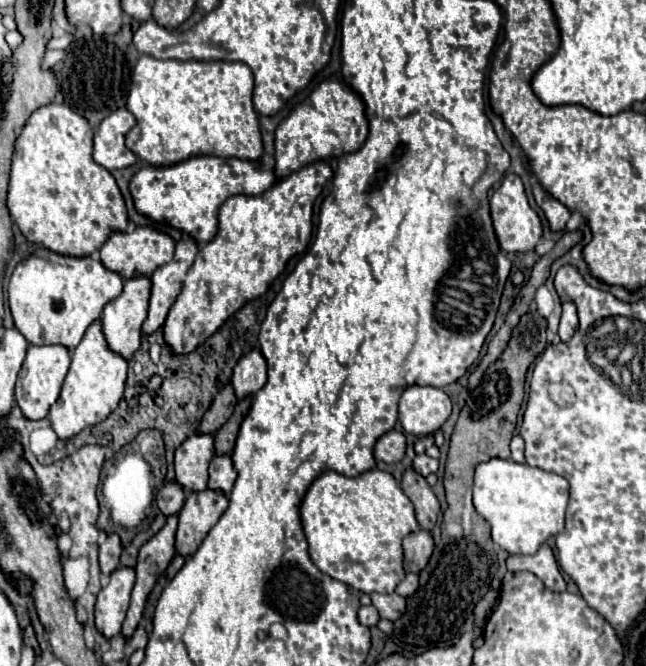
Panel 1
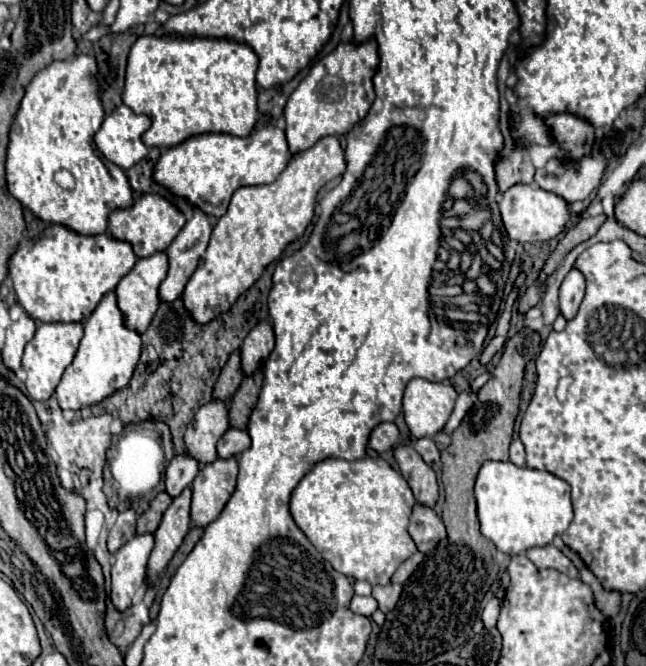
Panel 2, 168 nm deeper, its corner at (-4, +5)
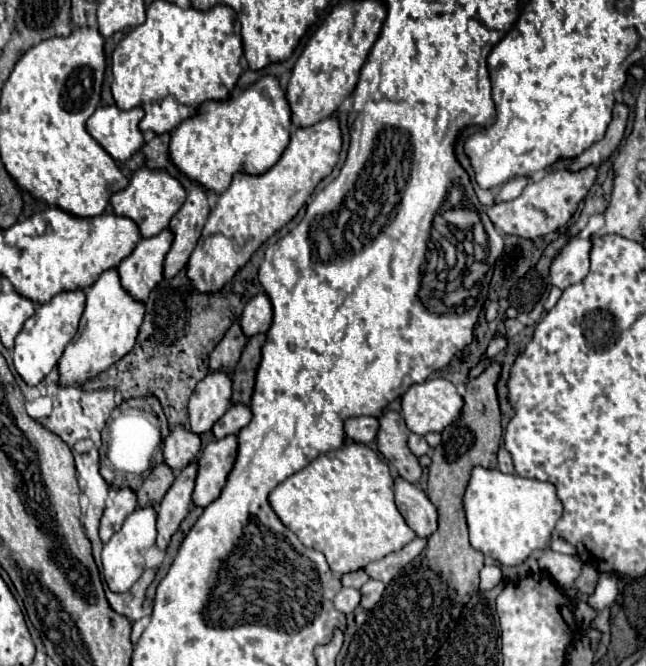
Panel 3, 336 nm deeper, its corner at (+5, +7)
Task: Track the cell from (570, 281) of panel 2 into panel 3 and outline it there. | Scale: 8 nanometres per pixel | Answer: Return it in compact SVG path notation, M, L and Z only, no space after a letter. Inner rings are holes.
M577 235L571 237L559 255L551 263L551 285L557 289L567 289L569 285L579 283L589 271L589 253L591 253L591 237Z

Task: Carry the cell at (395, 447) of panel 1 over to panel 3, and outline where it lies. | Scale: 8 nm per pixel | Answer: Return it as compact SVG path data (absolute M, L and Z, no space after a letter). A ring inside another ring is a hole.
M351 417L345 421L345 433L357 443L371 443L377 435L379 421L375 417Z

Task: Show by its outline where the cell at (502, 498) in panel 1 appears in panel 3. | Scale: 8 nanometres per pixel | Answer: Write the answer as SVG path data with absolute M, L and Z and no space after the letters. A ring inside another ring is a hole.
M475 467L465 491L465 513L469 525L471 547L501 565L521 565L533 551L549 545L563 505L557 499L555 487L537 479L505 475L499 469Z

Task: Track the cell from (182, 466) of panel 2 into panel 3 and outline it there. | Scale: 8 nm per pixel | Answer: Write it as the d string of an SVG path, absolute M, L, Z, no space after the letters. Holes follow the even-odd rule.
M175 425L169 437L163 441L165 463L175 471L181 471L185 465L189 465L199 455L199 449L201 437L197 433L191 433L187 425Z

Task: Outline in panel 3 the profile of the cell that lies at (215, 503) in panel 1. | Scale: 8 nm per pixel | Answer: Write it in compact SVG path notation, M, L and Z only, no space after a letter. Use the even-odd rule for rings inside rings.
M237 435L217 439L205 447L199 455L199 475L195 481L193 503L207 507L215 501L227 481L229 471L233 469L237 457Z

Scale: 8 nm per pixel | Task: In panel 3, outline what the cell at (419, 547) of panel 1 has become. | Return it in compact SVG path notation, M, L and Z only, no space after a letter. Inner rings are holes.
M395 477L395 503L407 525L419 537L429 537L437 529L437 509L415 483Z

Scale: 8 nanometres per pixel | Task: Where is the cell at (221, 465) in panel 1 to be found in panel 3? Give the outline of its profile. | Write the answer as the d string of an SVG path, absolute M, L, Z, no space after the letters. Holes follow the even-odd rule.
M235 403L229 407L229 411L213 425L213 433L217 439L223 439L227 435L239 433L247 423L251 421L251 407L243 403Z

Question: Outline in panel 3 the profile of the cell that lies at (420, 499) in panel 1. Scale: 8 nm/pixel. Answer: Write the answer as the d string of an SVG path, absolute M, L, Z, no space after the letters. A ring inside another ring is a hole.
M385 411L379 417L379 431L377 431L377 449L389 461L389 465L407 481L415 483L421 477L421 465L417 457L407 447L409 429L401 413Z

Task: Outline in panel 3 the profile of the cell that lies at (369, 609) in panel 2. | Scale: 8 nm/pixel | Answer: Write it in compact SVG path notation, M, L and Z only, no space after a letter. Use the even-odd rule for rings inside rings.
M343 587L343 589L335 595L333 605L335 605L337 611L349 615L349 613L353 613L353 611L359 607L359 601L361 601L361 595L359 595L357 589L347 589L347 587Z

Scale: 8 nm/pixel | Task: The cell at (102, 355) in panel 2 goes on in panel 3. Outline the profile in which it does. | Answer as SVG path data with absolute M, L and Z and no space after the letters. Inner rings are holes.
M117 269L103 271L101 277L85 289L85 293L87 293L87 303L83 317L79 321L79 329L65 347L65 353L59 361L63 385L81 385L87 379L93 379L95 375L105 371L121 357L125 357L133 349L139 333L139 325L143 323L145 303L137 301L123 289Z

